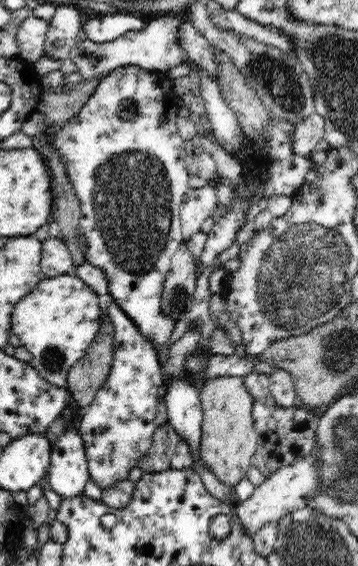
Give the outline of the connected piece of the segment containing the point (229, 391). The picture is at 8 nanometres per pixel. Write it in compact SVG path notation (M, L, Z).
M214 377L201 383L199 398L201 417L199 461L203 463L221 483L235 485L244 479L253 466L252 457L257 451L257 432L251 414L252 396L240 377Z

